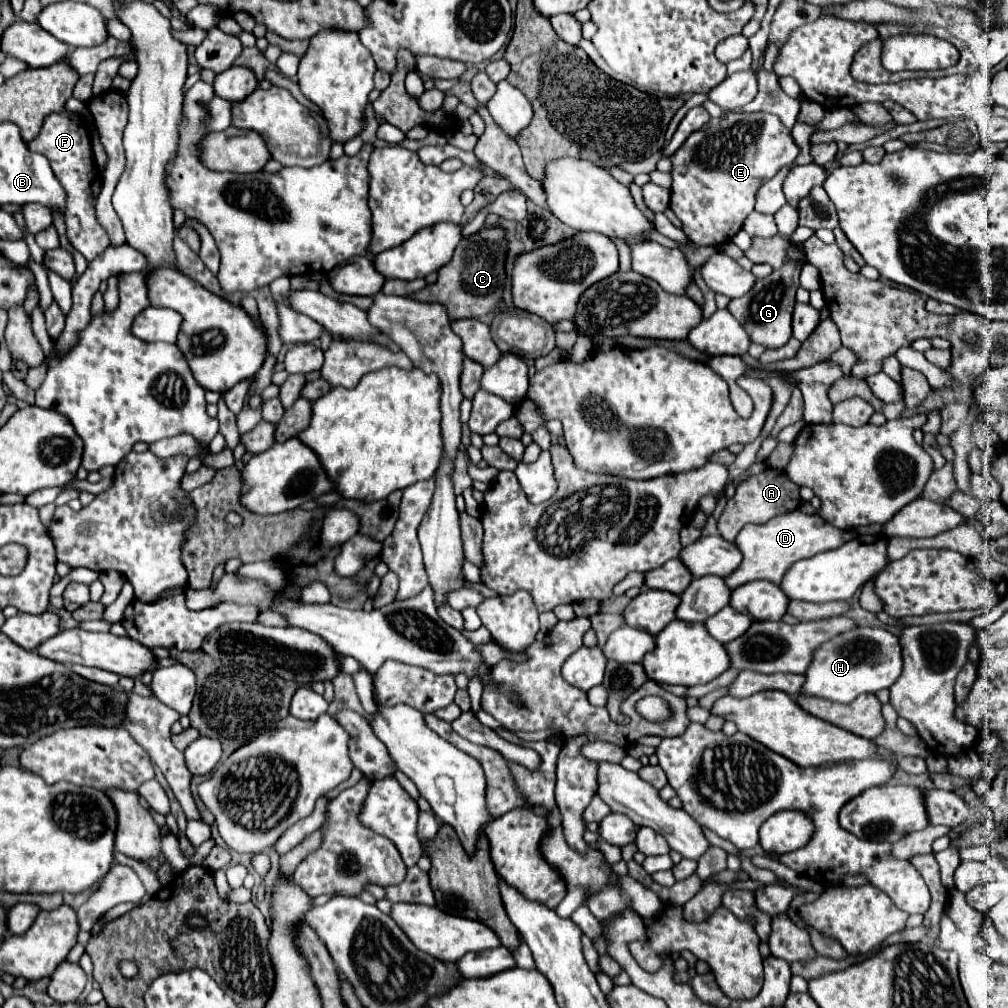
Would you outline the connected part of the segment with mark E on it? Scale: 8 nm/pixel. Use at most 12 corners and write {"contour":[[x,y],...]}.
{"contour":[[727,113],[671,155],[671,209],[731,241],[799,145],[771,113]]}

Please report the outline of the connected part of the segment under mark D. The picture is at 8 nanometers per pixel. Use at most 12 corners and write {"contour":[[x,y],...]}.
{"contour":[[797,509],[735,539],[743,561],[731,589],[779,585],[795,561],[855,537]]}

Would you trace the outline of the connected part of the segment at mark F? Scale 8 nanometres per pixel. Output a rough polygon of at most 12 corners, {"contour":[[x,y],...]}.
{"contour":[[71,111],[45,119],[29,151],[65,187],[69,243],[87,261],[109,237],[97,223],[101,175],[87,127]]}

